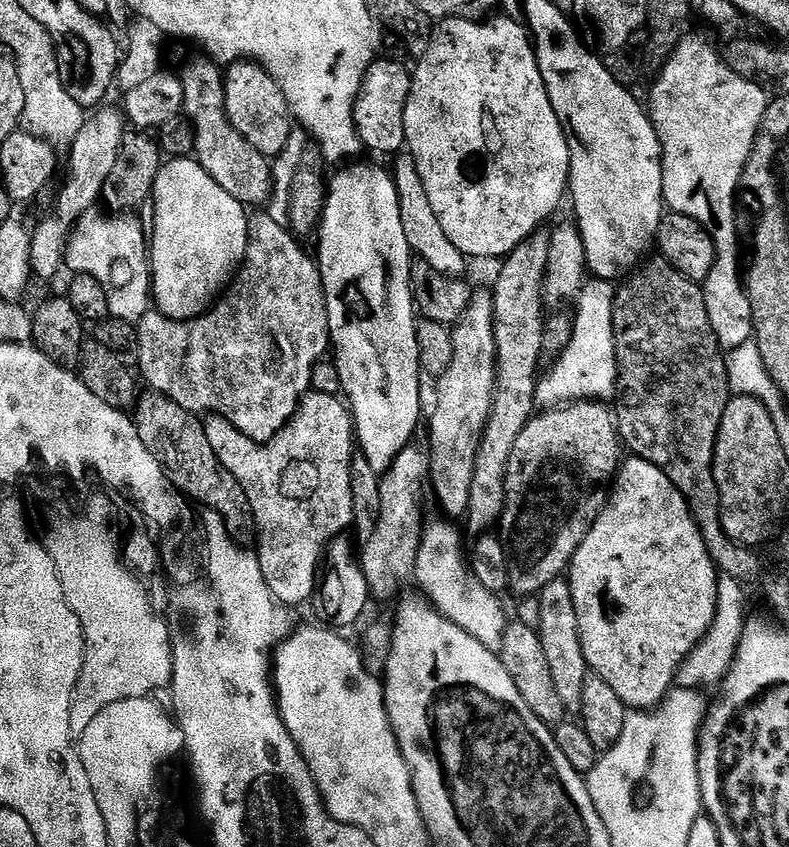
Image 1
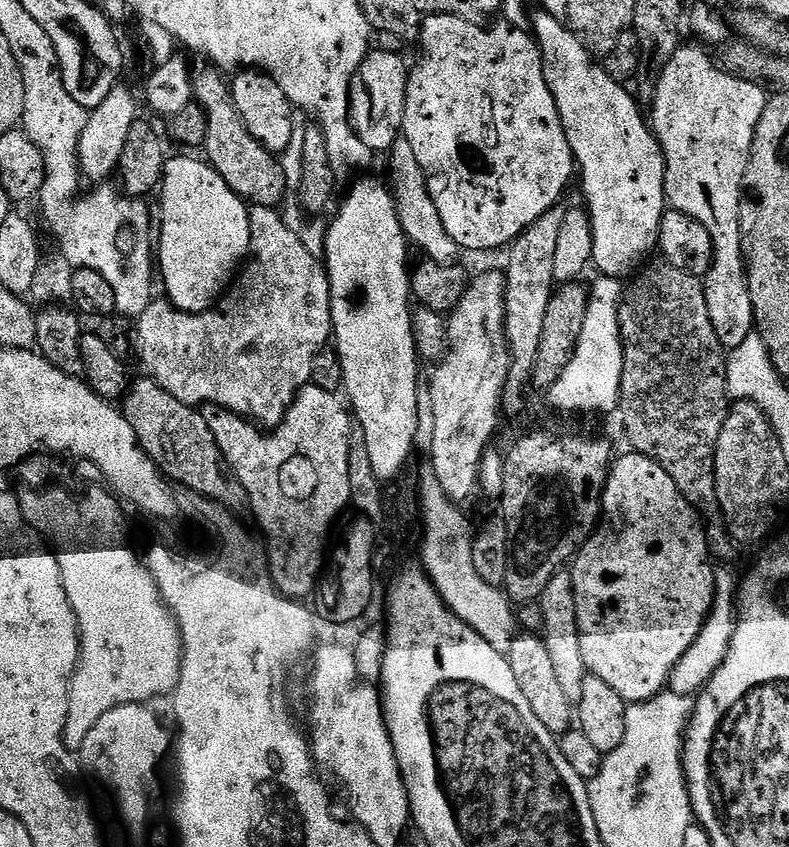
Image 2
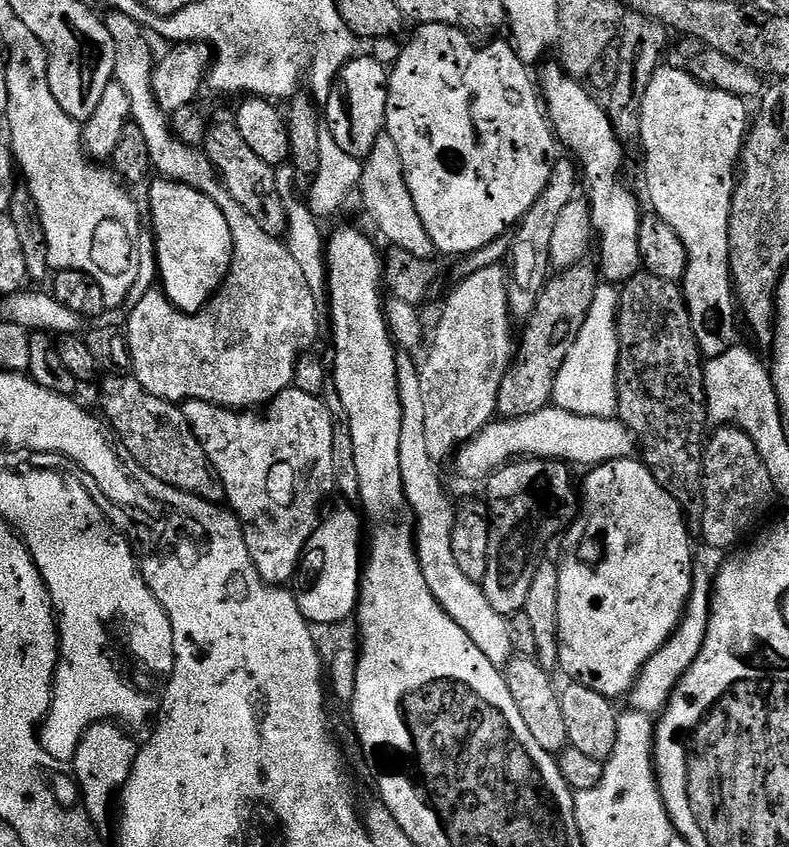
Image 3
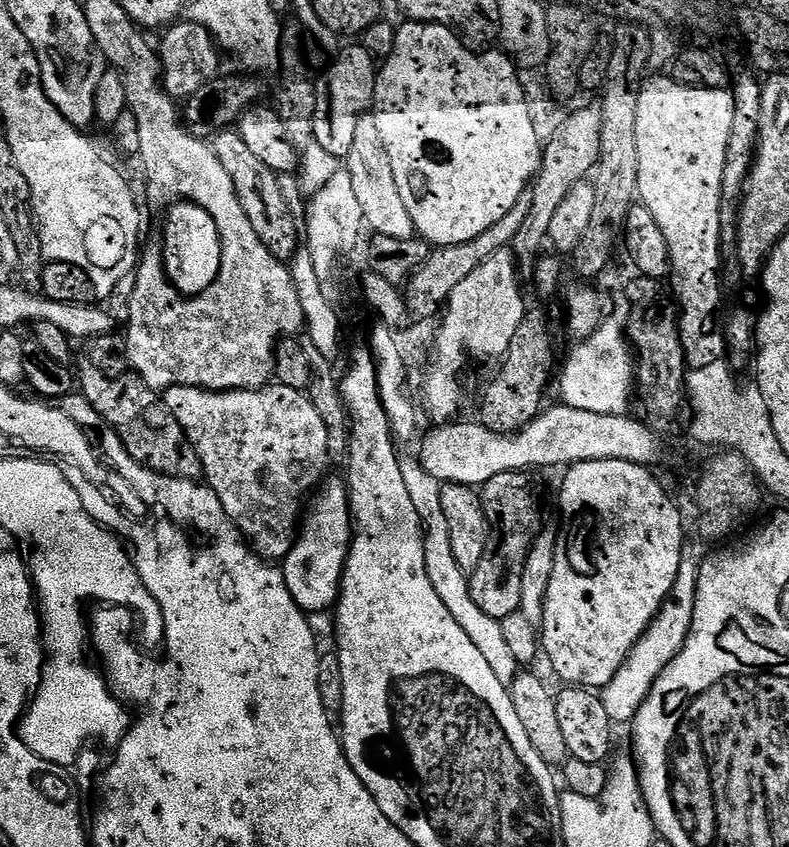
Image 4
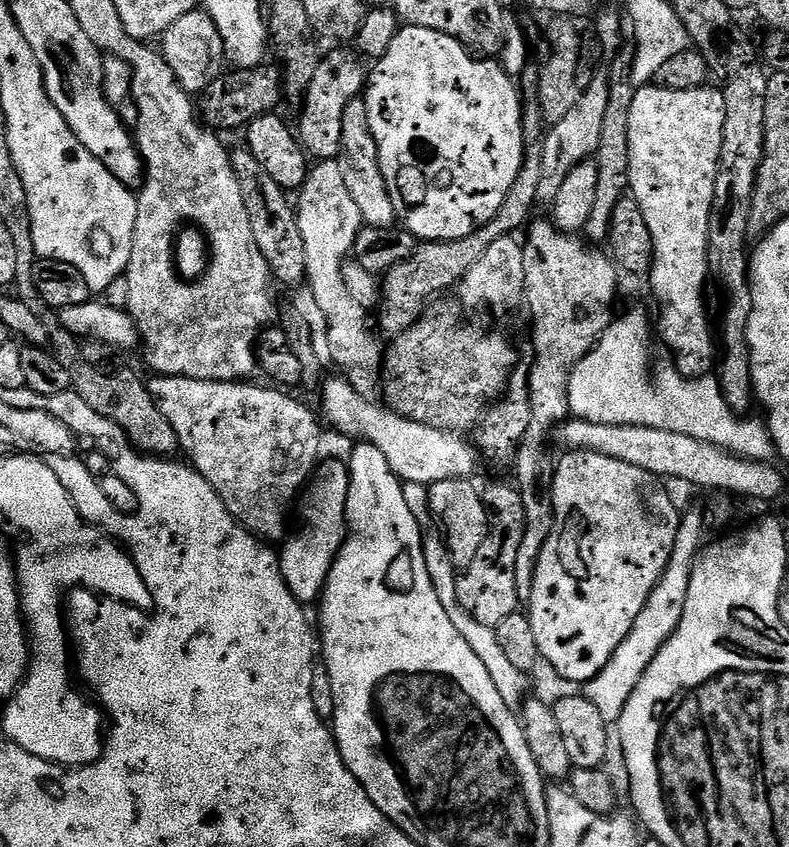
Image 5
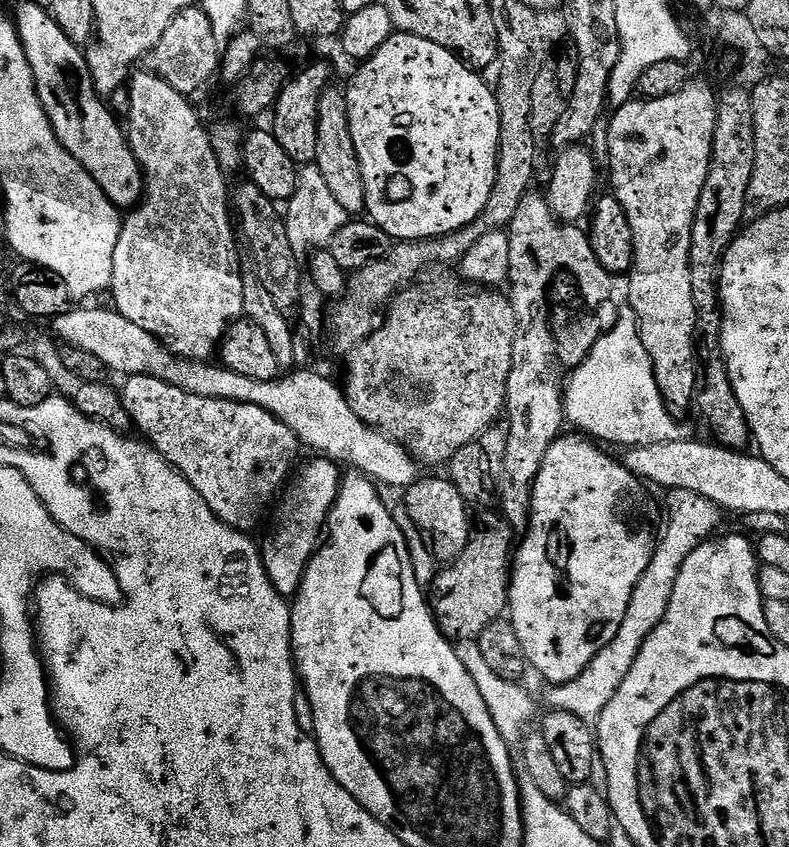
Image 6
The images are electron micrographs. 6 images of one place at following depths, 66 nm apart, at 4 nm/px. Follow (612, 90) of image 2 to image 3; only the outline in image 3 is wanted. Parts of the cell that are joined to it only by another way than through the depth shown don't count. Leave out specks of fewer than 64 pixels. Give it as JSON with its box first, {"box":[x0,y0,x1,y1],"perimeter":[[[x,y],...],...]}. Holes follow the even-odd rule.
{"box":[538,63,642,286],"perimeter":[[[559,63],[547,64],[539,69],[538,84],[542,89],[542,100],[555,139],[559,143],[561,140],[573,152],[571,155],[582,169],[583,183],[588,183],[586,200],[592,210],[592,226],[598,240],[600,236],[598,271],[605,281],[616,286],[623,285],[625,280],[635,276],[642,268],[639,250],[642,212],[635,194],[624,185],[620,177],[620,171],[624,168],[625,145],[616,135],[609,109],[605,105],[603,108],[583,88],[584,84],[579,79],[568,76]]]}

